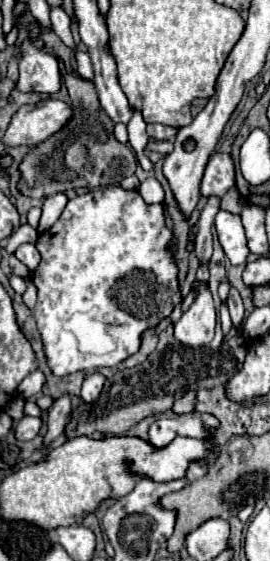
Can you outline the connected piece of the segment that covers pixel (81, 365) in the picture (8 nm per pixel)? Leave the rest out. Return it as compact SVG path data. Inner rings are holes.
M117 185L107 187L107 189L97 189L97 191L87 193L87 195L79 195L75 199L71 199L67 203L63 215L59 217L59 221L49 231L39 235L37 249L41 253L41 263L31 275L31 281L37 287L37 305L35 305L33 315L35 315L35 321L37 321L37 331L39 331L41 341L43 341L43 351L45 351L45 357L47 357L47 365L49 365L53 375L63 377L63 375L69 375L69 373L75 373L75 371L91 371L91 369L113 367L113 365L121 363L123 359L127 359L129 355L139 351L141 333L149 328L155 328L159 321L163 321L171 315L173 307L181 301L179 285L177 285L177 267L173 263L171 251L167 251L167 245L171 243L171 237L173 237L173 233L165 225L163 205L147 205L137 191L125 191Z

